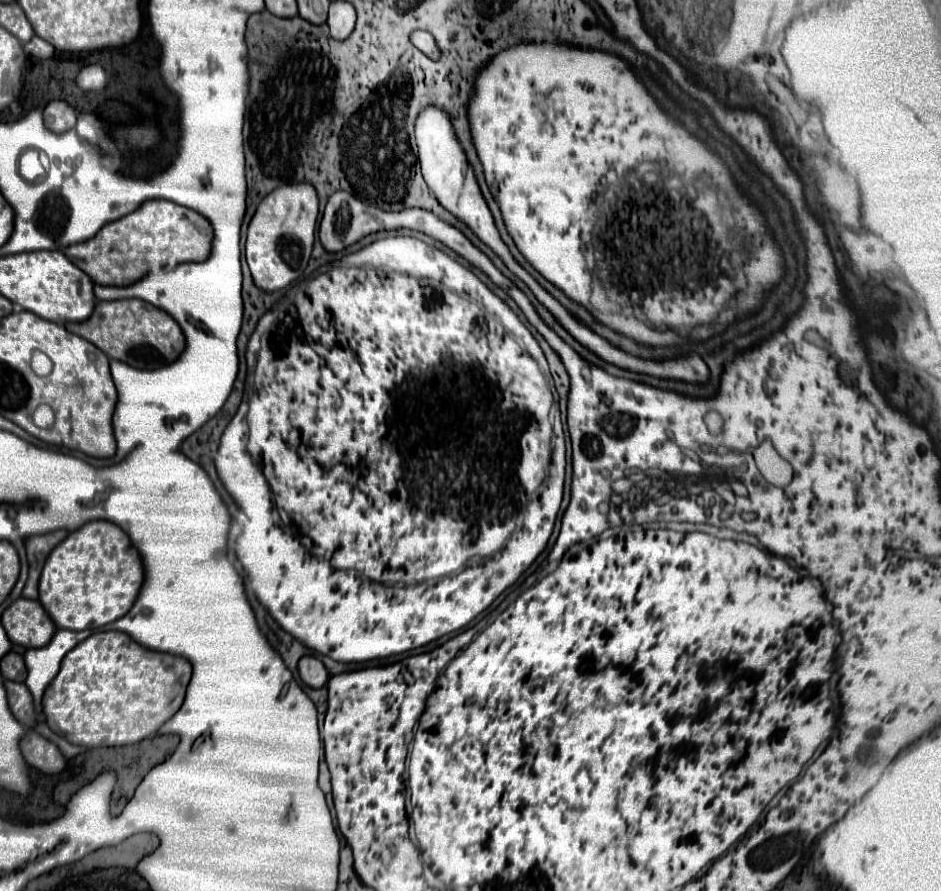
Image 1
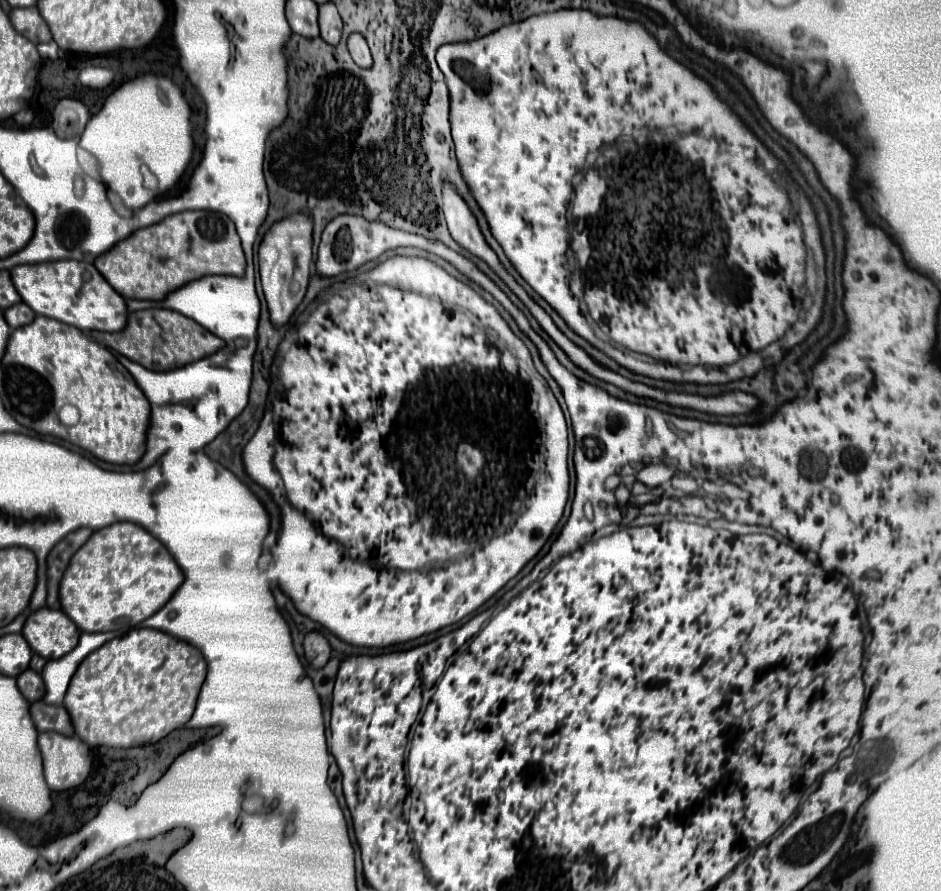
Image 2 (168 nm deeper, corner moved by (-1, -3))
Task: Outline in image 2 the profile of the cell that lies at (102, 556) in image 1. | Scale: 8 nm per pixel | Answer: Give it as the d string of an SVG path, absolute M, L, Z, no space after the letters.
M116 522L96 530L70 558L58 598L64 614L80 632L128 630L160 610L182 580L178 564L154 536L132 522Z

